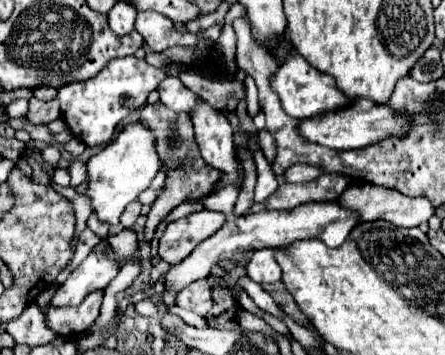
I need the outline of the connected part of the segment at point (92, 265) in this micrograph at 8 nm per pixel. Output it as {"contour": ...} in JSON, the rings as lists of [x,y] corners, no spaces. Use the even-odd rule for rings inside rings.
{"contour":[[[110,252],[88,254],[88,258],[60,284],[50,304],[54,308],[60,306],[78,306],[86,294],[94,290],[102,290],[116,278],[120,270],[120,262]]]}

